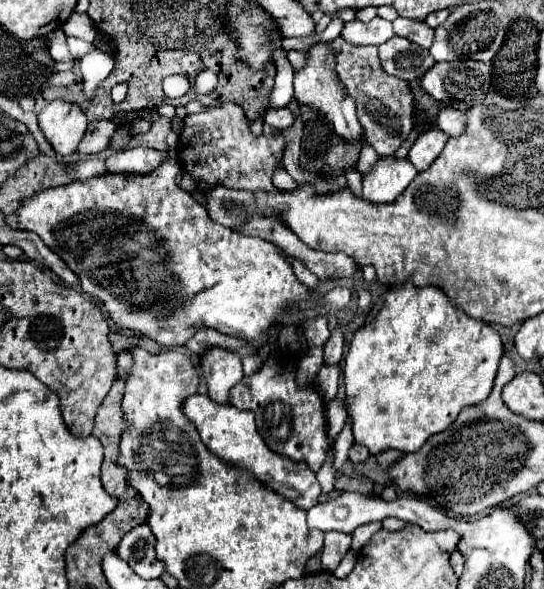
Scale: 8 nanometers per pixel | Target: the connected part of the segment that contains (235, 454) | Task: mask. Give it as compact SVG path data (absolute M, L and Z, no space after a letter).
M196 393L184 401L184 413L186 413L186 417L192 419L202 441L214 455L230 461L232 465L252 469L254 475L266 487L280 493L282 497L286 497L288 501L292 501L296 507L300 507L304 511L308 511L310 507L314 507L318 503L320 483L318 483L316 475L310 471L310 467L306 467L306 463L298 463L298 461L288 459L286 455L270 451L266 447L266 443L262 441L260 433L256 431L252 411L242 411L232 405L220 405L220 403L214 403L208 395Z

